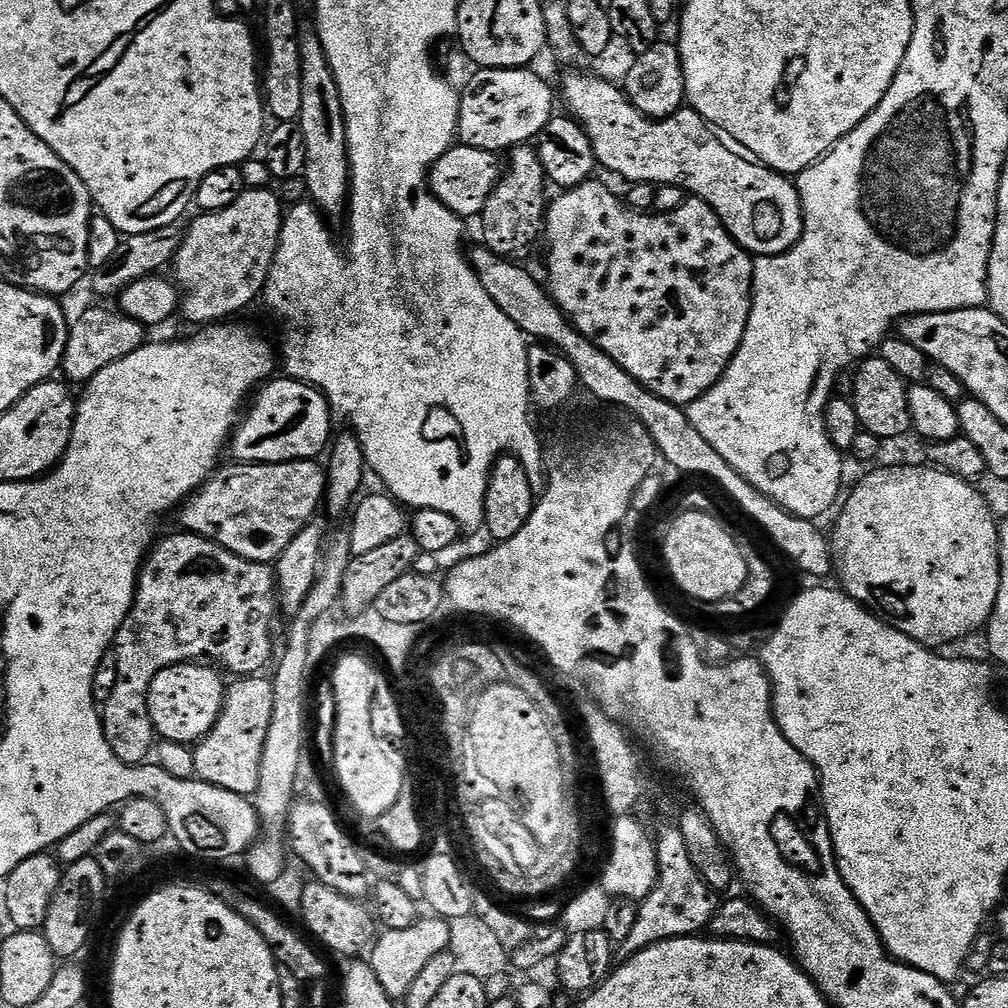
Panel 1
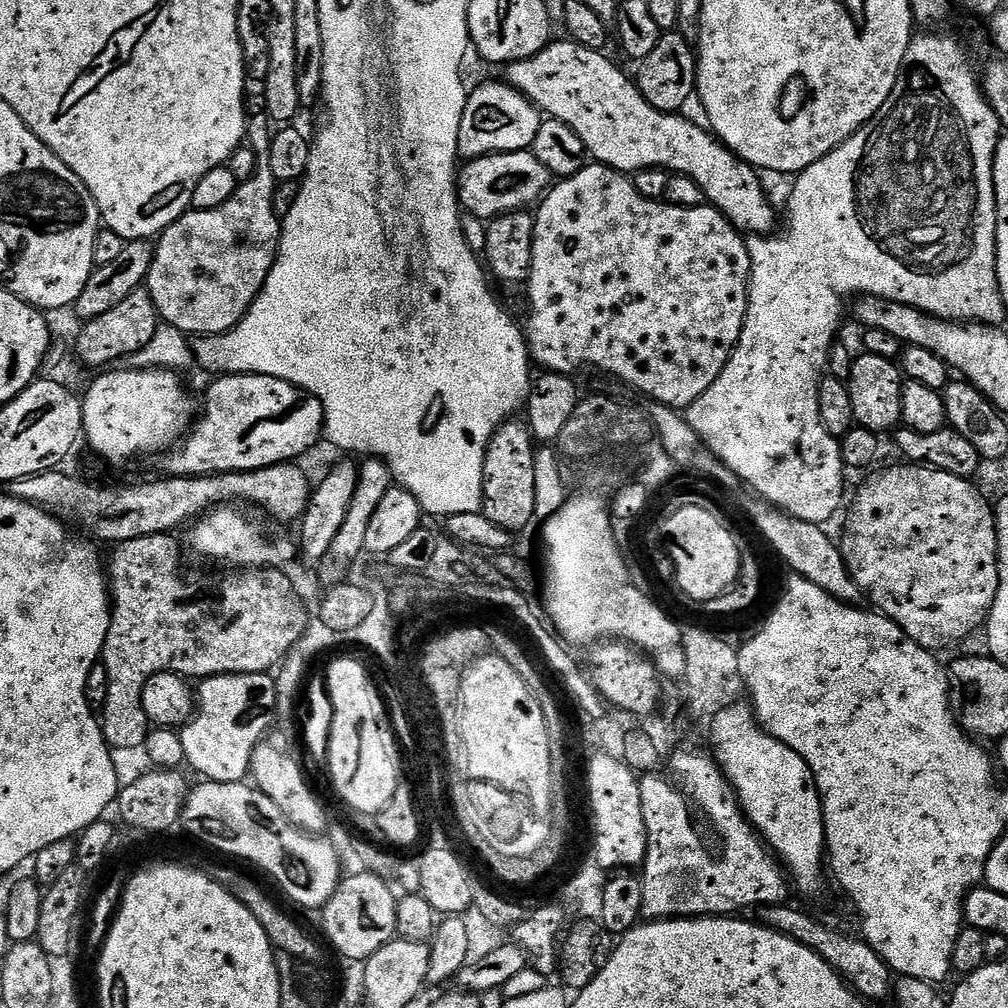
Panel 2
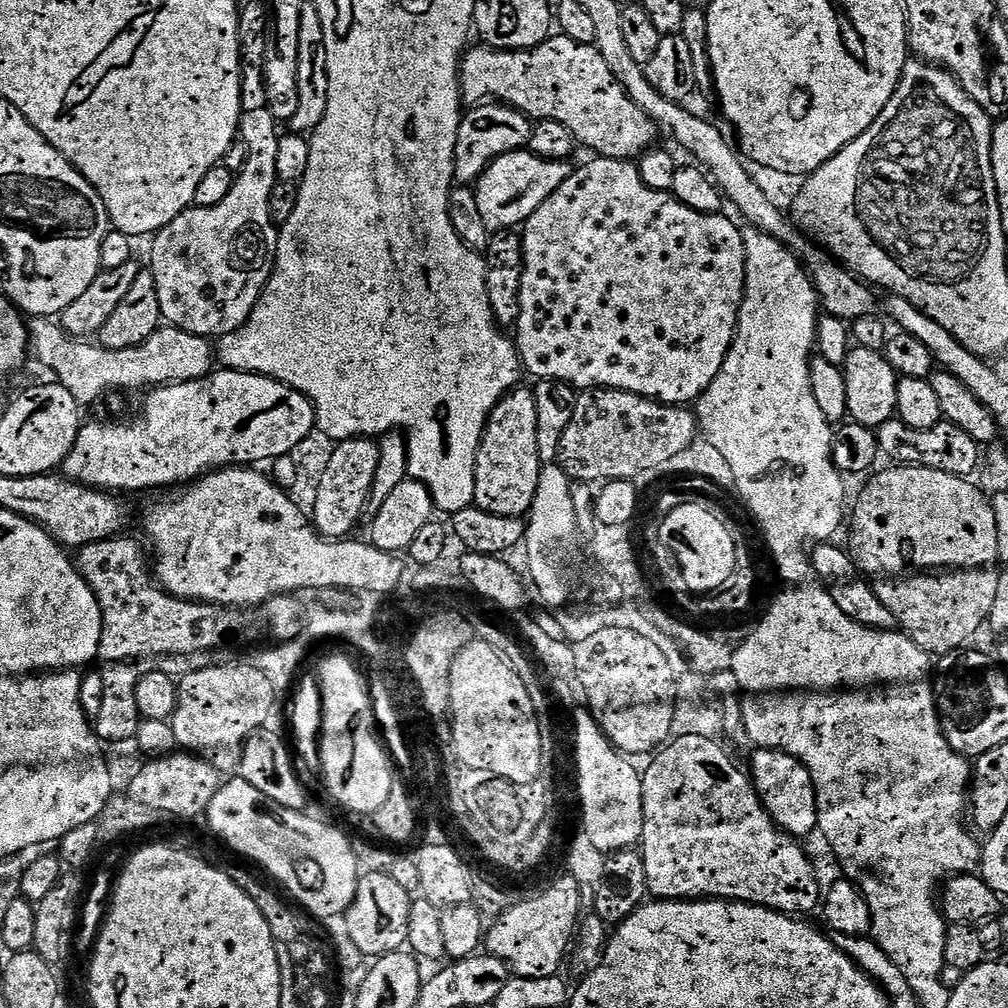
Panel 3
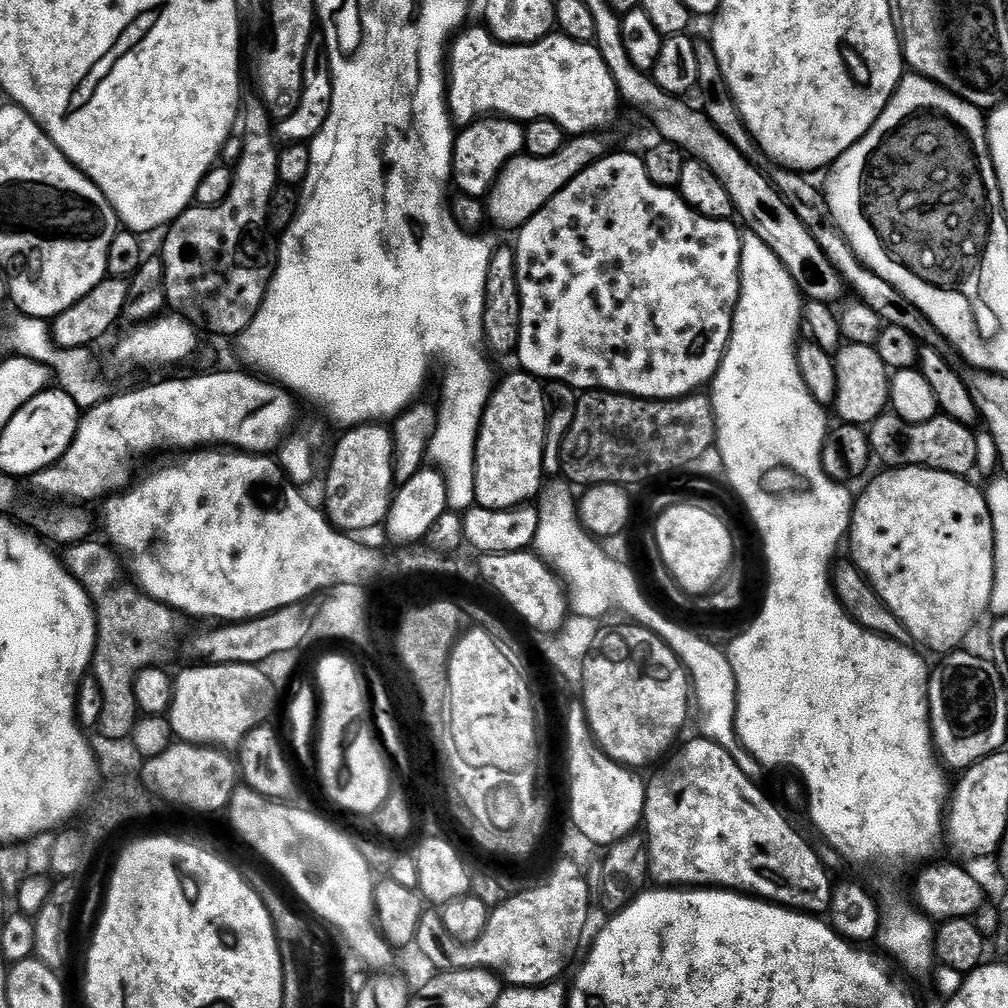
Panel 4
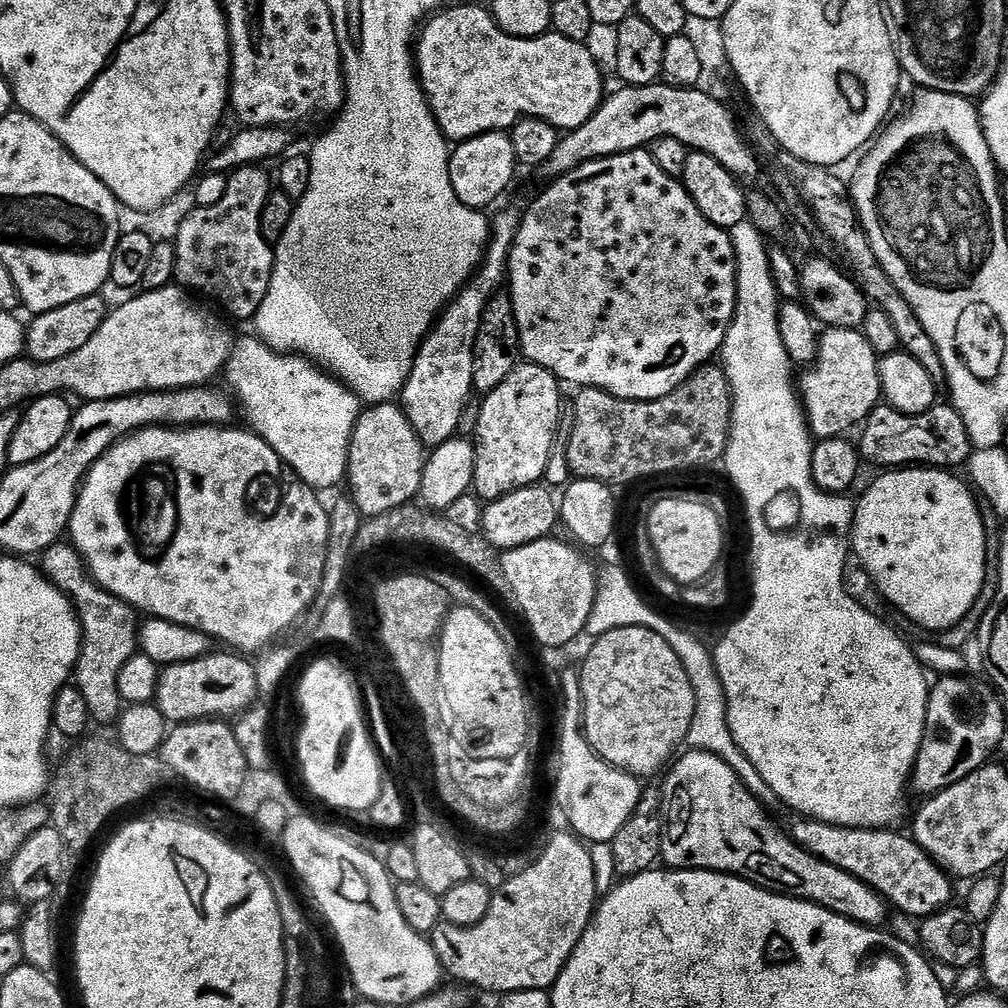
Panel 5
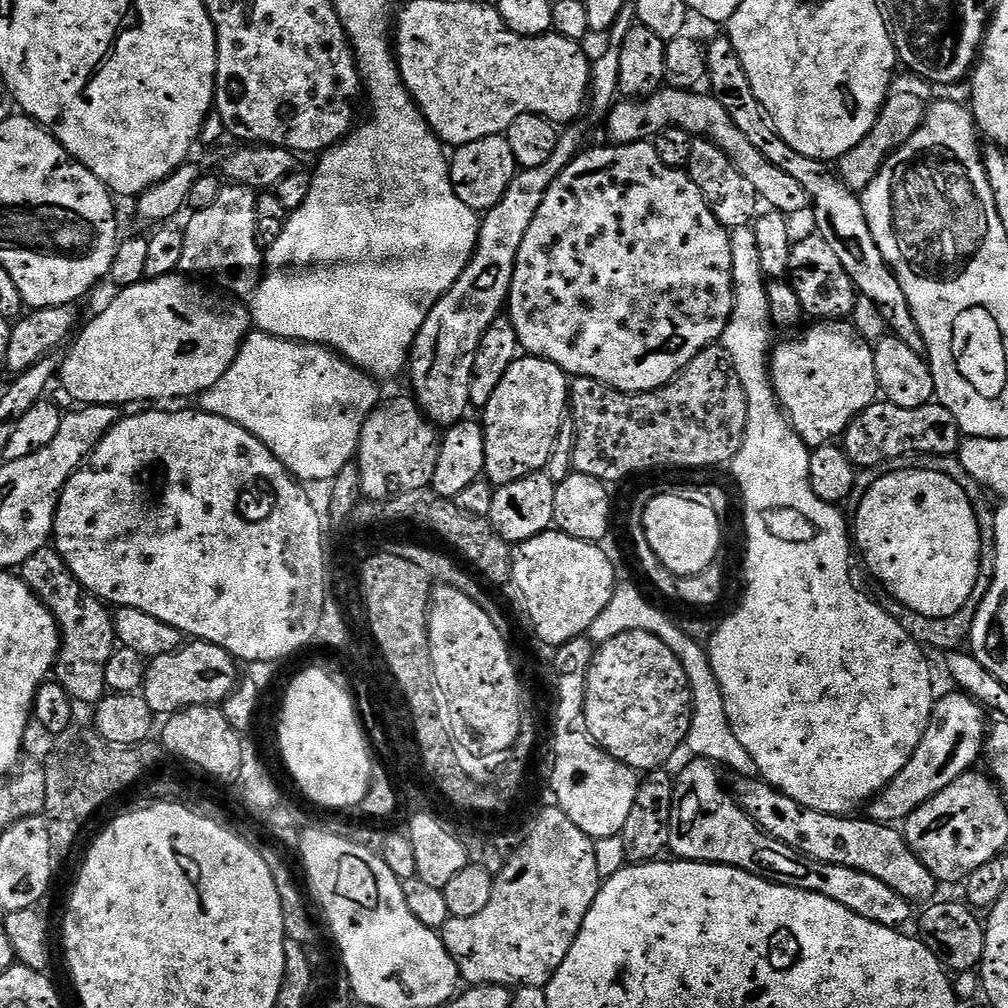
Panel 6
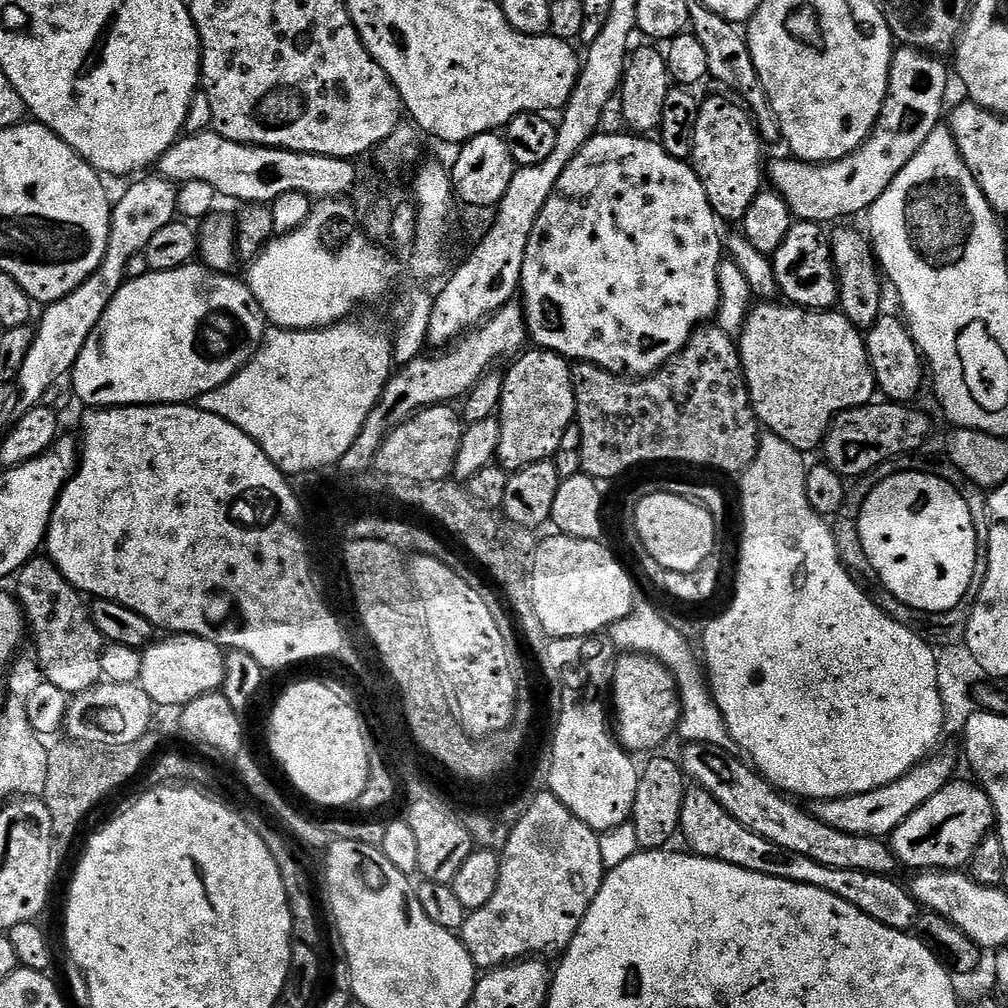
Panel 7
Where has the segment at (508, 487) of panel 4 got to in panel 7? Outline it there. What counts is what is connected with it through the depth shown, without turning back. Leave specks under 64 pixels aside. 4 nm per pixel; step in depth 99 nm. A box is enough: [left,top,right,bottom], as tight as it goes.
[496,351,576,474]

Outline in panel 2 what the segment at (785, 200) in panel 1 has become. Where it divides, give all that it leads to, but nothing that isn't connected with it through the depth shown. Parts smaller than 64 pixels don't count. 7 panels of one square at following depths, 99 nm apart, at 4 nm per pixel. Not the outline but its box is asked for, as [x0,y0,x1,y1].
[506,42,777,236]

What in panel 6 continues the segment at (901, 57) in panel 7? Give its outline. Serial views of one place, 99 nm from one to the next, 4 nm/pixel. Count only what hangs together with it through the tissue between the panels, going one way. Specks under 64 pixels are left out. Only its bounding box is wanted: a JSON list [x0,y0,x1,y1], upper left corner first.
[607,74,932,218]

